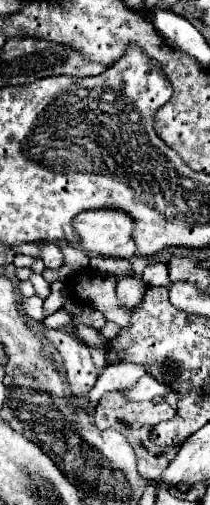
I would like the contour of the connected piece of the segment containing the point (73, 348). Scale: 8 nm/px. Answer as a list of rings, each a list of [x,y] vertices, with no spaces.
[[[40,328],[44,338],[60,352],[66,368],[66,380],[70,386],[70,396],[84,398],[90,388],[96,384],[98,368],[94,366],[90,352],[86,346],[82,346],[78,340],[74,340],[70,334],[50,328]]]

